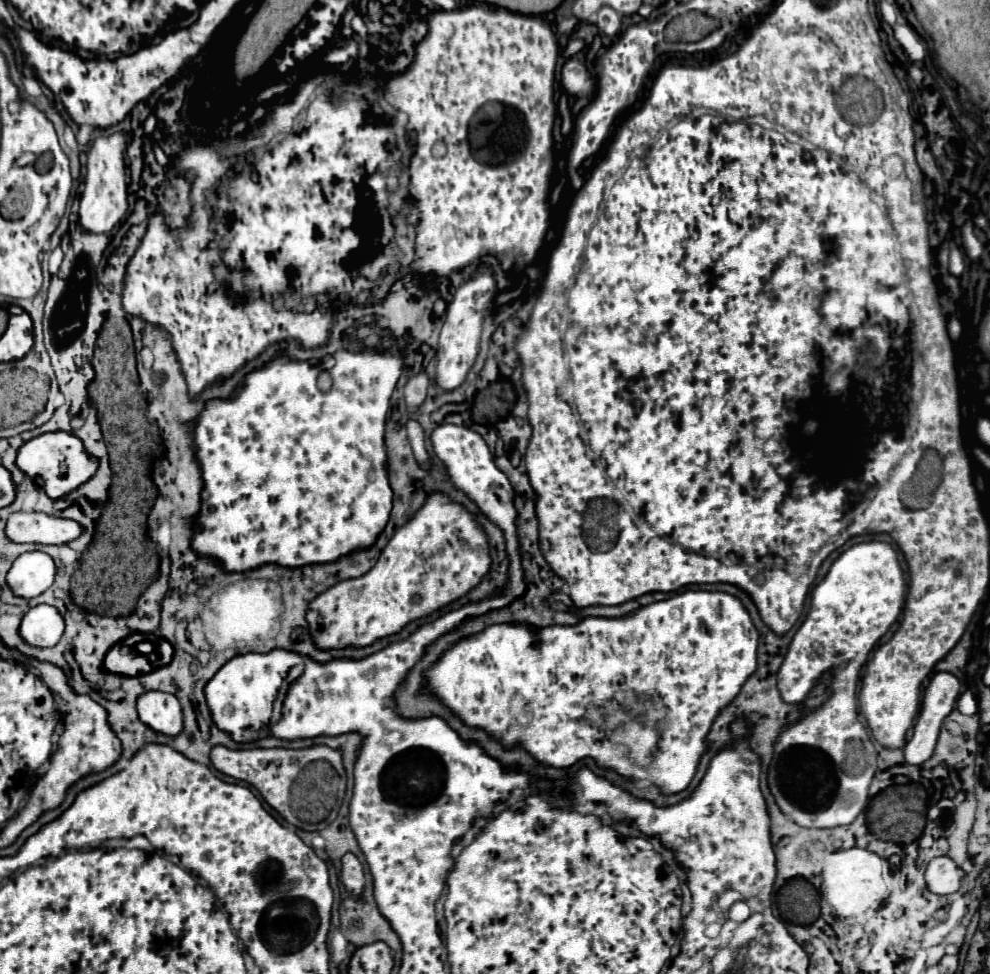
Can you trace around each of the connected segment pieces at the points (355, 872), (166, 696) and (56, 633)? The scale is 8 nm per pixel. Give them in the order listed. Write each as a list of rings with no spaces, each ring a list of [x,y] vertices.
[[[347,853],[343,857],[343,869],[341,869],[341,881],[347,889],[365,889],[365,875],[359,859],[353,853]]]
[[[147,691],[137,699],[139,719],[157,733],[175,737],[181,733],[181,703],[175,695],[163,691]]]
[[[37,605],[29,609],[19,627],[21,637],[35,647],[55,647],[63,631],[63,615],[53,605]]]

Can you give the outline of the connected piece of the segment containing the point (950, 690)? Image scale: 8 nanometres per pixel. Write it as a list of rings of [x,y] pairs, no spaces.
[[[937,673],[923,693],[923,707],[915,725],[915,735],[907,743],[907,763],[921,765],[933,751],[945,717],[955,709],[959,681],[951,673]]]

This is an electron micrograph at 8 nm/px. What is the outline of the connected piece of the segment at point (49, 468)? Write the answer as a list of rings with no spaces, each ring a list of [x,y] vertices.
[[[57,431],[57,433],[43,433],[31,441],[27,441],[17,455],[17,465],[21,471],[25,471],[51,499],[61,499],[81,487],[85,481],[89,481],[95,471],[99,469],[99,459],[91,457],[81,439],[77,439],[73,433]]]

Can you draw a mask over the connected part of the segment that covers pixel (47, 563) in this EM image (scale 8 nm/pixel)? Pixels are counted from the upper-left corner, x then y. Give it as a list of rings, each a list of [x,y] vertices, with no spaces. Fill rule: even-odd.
[[[31,551],[15,559],[13,567],[7,573],[7,583],[17,597],[31,599],[53,585],[55,573],[57,567],[51,555],[43,551]]]

